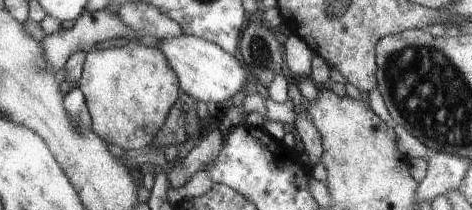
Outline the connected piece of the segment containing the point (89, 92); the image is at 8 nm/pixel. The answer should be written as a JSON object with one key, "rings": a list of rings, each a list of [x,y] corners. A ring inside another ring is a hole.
{"rings":[[[135,40],[120,47],[90,50],[84,59],[79,88],[84,92],[89,113],[93,118],[92,128],[96,135],[128,152],[150,146],[160,128],[166,123],[167,115],[176,100],[179,99],[178,93],[181,91],[178,76],[158,47],[141,45]]]}

